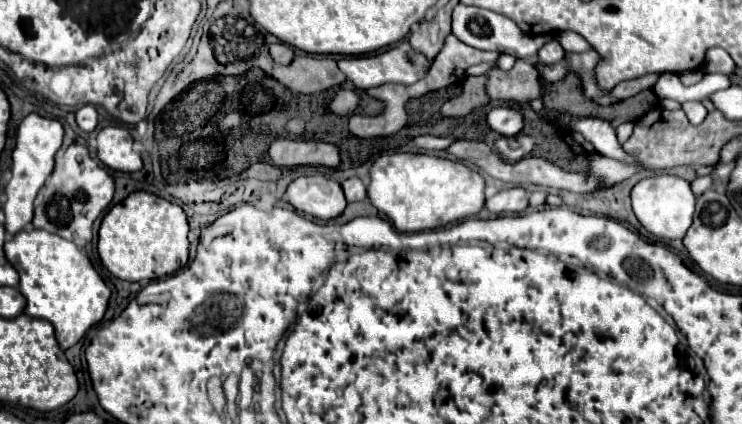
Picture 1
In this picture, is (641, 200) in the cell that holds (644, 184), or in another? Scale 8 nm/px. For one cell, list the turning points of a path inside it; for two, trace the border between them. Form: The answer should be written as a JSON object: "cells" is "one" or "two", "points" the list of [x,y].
{"cells":"one","points":[[642,192]]}

